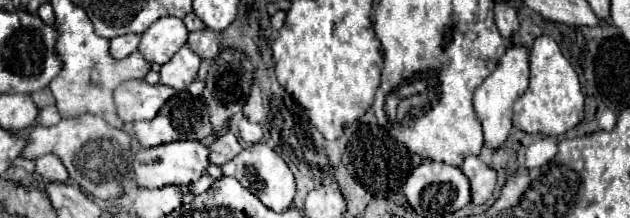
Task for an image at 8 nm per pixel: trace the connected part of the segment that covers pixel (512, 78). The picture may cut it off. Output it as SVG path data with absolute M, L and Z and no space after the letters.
M514 44L506 48L502 58L498 60L496 70L476 88L474 92L474 110L484 128L484 142L490 150L498 148L510 134L512 128L512 106L520 94L528 88L530 79L529 52L522 44Z

